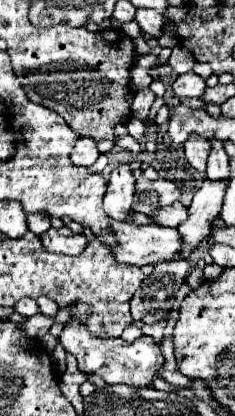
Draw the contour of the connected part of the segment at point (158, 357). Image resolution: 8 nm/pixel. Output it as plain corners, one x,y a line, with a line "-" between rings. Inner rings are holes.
70,320
64,326
60,342
66,352
74,354
78,360
78,368
86,374
98,374
104,378
106,384
128,384
136,388
152,386
154,378
164,372
164,354
162,344
150,336
140,336
136,342
128,344
122,338
98,338
94,336
86,324
78,320

